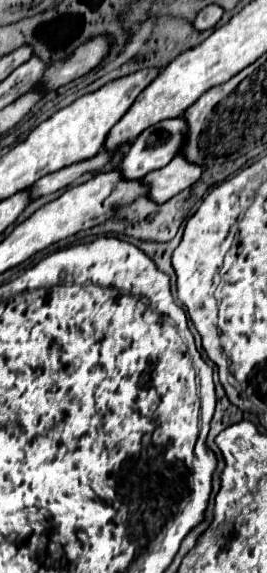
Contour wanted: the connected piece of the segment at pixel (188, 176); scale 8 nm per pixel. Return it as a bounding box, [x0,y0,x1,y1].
[143,153,205,203]

